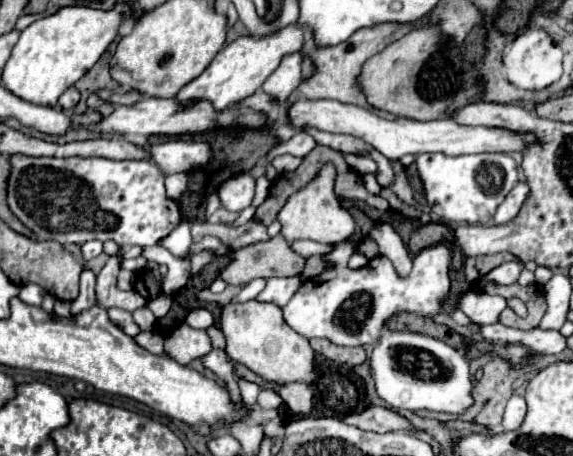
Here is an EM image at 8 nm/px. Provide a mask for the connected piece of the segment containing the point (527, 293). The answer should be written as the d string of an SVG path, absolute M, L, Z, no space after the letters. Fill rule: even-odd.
M487 283L487 293L489 295L503 295L503 297L519 297L525 301L529 315L525 319L517 317L515 313L511 315L501 315L501 323L507 327L515 327L515 329L533 329L539 325L541 317L545 315L545 299L541 293L541 287L537 285L529 285L529 287L521 287L521 285L507 285L507 287L499 287L497 283Z

